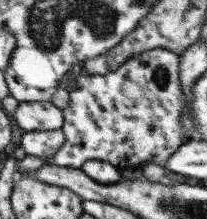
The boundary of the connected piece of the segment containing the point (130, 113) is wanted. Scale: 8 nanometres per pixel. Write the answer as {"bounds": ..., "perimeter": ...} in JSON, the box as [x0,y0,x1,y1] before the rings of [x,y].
{"bounds":[16,48,189,176],"perimeter":[[[163,48],[145,50],[139,58],[127,60],[122,66],[104,76],[96,76],[81,72],[72,79],[70,87],[70,104],[64,109],[65,145],[52,157],[41,159],[34,155],[24,155],[18,159],[16,176],[23,175],[24,171],[36,171],[46,163],[58,166],[67,166],[83,169],[86,161],[101,160],[113,162],[120,171],[142,167],[155,163],[167,167],[171,156],[189,142],[184,127],[182,115],[186,108],[186,94],[182,90],[181,80],[181,55],[174,50]]]}

